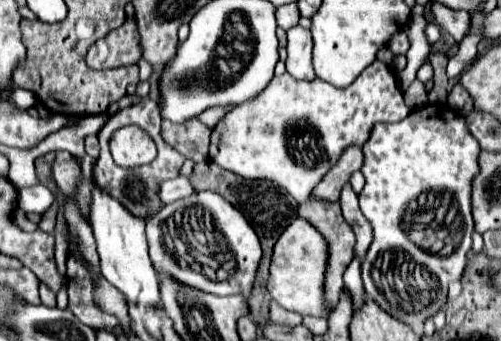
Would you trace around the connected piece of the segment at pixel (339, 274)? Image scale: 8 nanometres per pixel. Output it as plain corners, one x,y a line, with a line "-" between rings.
309,197
305,203
301,203
297,207
297,213
301,217
305,217
307,221
311,221
311,225
315,225
323,237
327,237
329,245
331,245
331,263
327,265
327,301
331,303
331,307
335,309
337,299
339,299
339,291
343,289
343,271
347,269
347,265
353,259
353,247
355,247
355,233
351,229
351,225
345,221
343,213
341,213
341,205
335,201
323,201
317,197

